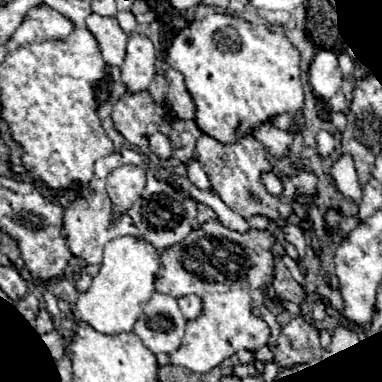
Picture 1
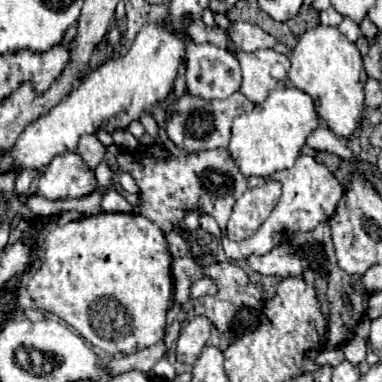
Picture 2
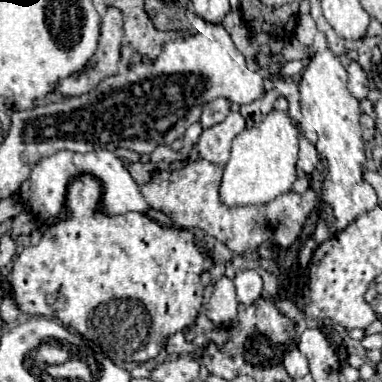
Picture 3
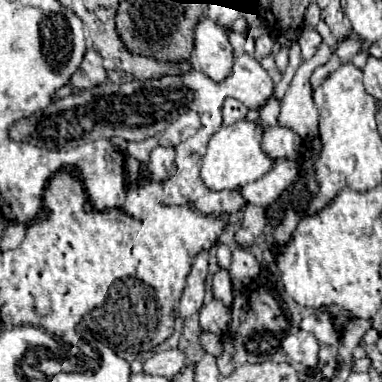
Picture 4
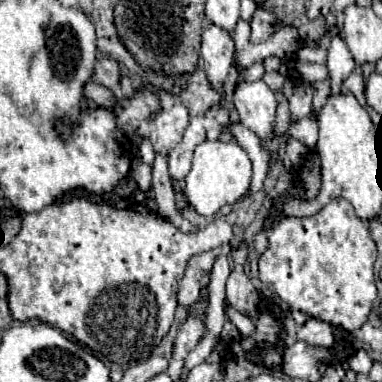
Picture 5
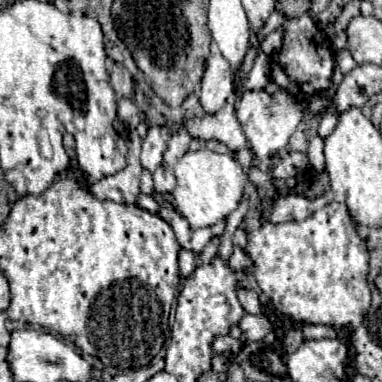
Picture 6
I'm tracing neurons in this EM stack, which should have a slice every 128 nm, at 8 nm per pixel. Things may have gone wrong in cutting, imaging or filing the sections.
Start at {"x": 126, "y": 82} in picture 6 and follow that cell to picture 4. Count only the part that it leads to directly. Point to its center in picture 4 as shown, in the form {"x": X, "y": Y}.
{"x": 92, "y": 73}

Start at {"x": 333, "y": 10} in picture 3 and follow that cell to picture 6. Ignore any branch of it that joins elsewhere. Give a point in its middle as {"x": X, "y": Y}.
{"x": 369, "y": 39}

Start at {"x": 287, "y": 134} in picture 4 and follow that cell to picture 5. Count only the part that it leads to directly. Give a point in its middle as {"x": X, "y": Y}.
{"x": 259, "y": 154}

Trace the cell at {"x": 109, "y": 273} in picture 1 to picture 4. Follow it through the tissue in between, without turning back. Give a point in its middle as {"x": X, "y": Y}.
{"x": 235, "y": 157}

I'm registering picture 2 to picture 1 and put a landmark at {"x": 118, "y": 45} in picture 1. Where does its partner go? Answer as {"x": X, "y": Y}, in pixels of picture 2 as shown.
{"x": 211, "y": 354}

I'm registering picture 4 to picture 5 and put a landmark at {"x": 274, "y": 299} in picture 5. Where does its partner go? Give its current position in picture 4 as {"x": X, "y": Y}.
{"x": 279, "y": 291}

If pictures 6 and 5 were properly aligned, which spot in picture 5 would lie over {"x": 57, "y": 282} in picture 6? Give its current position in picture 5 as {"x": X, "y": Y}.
{"x": 57, "y": 285}

